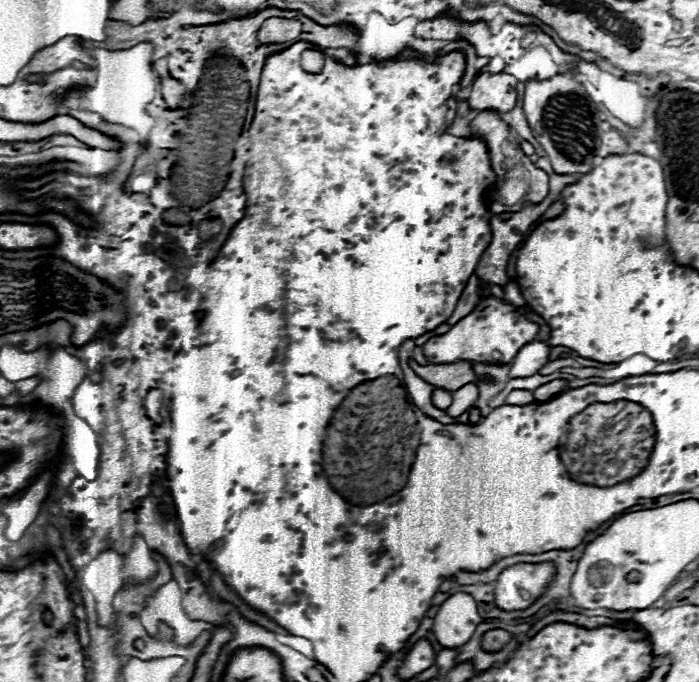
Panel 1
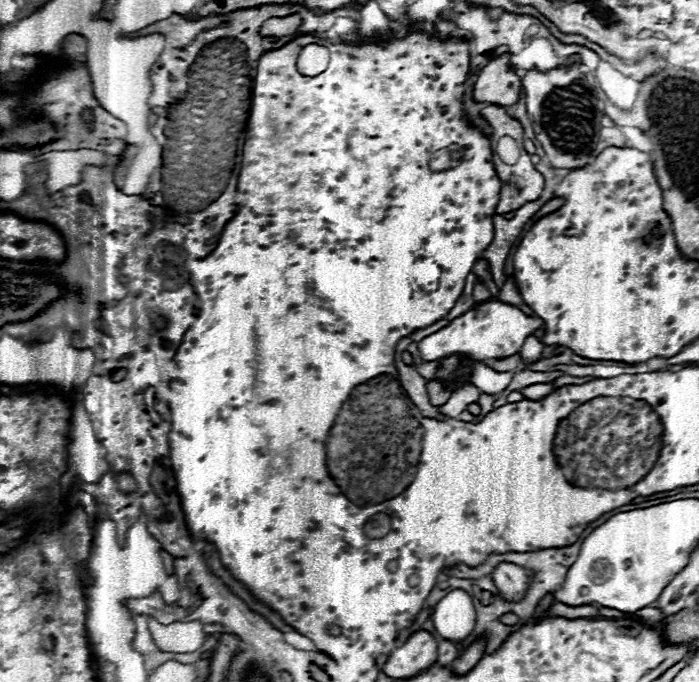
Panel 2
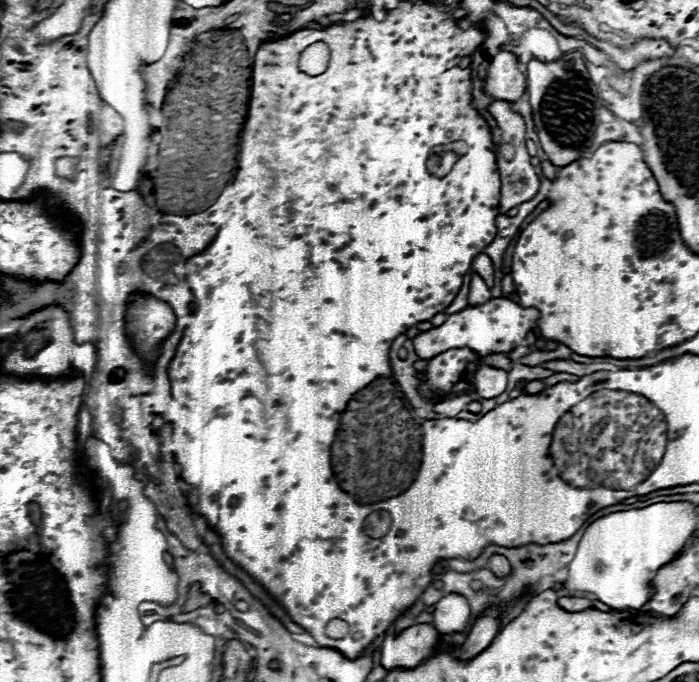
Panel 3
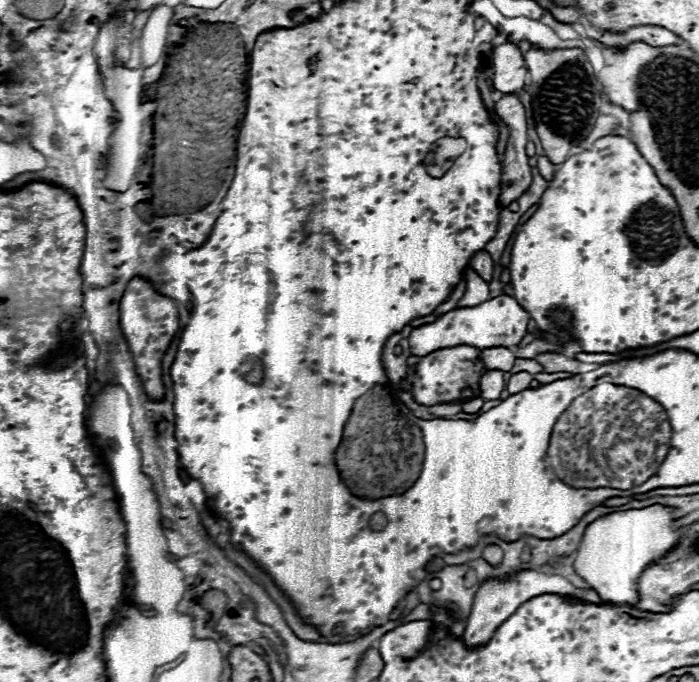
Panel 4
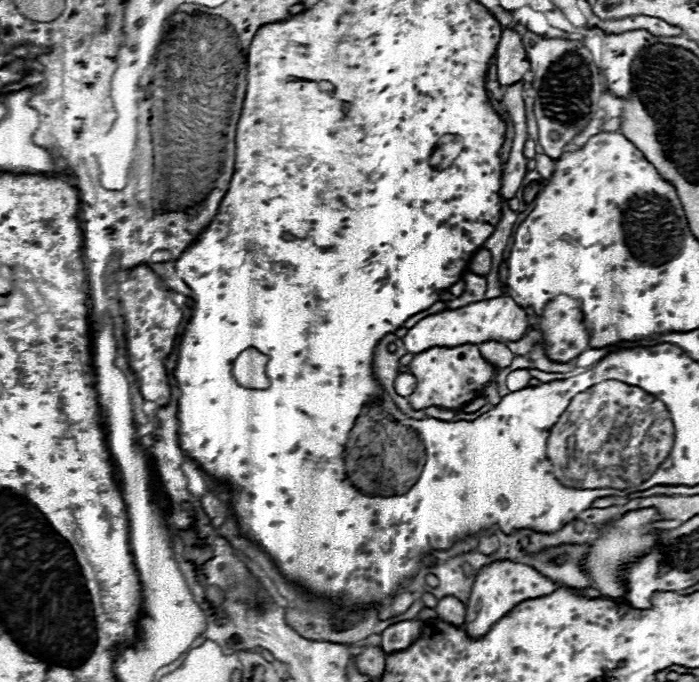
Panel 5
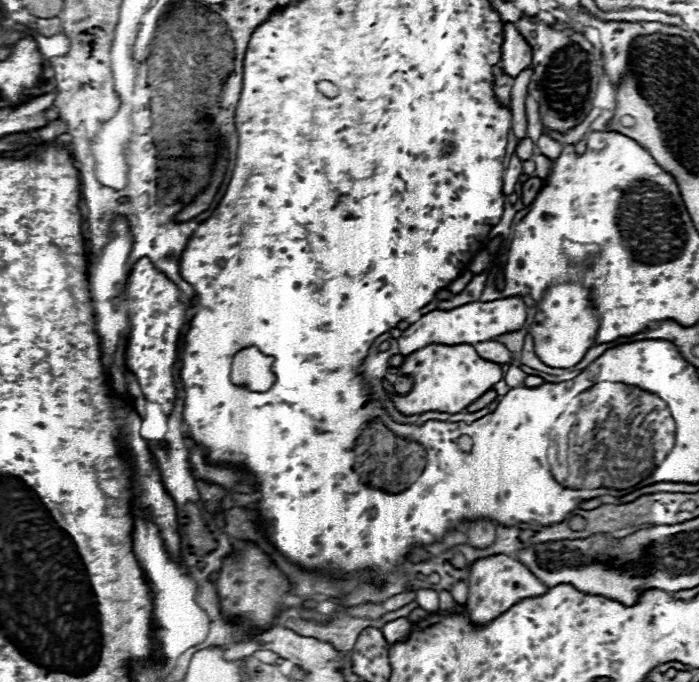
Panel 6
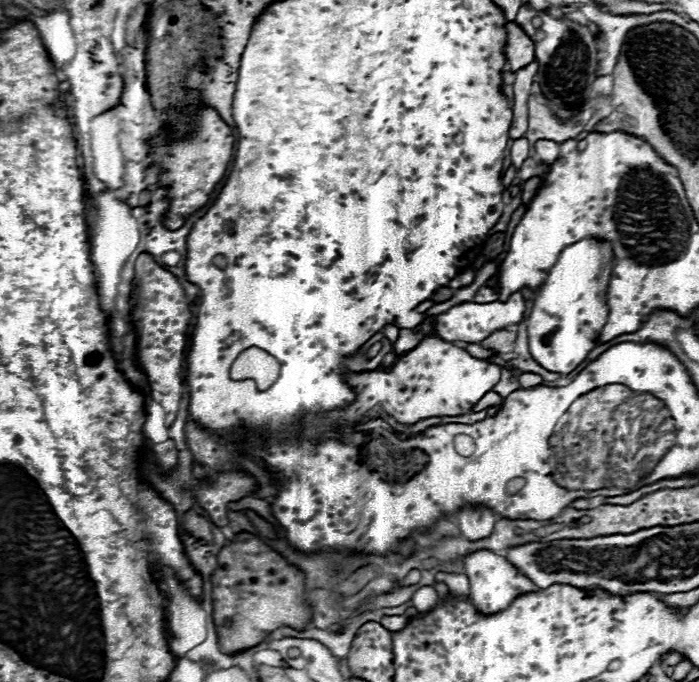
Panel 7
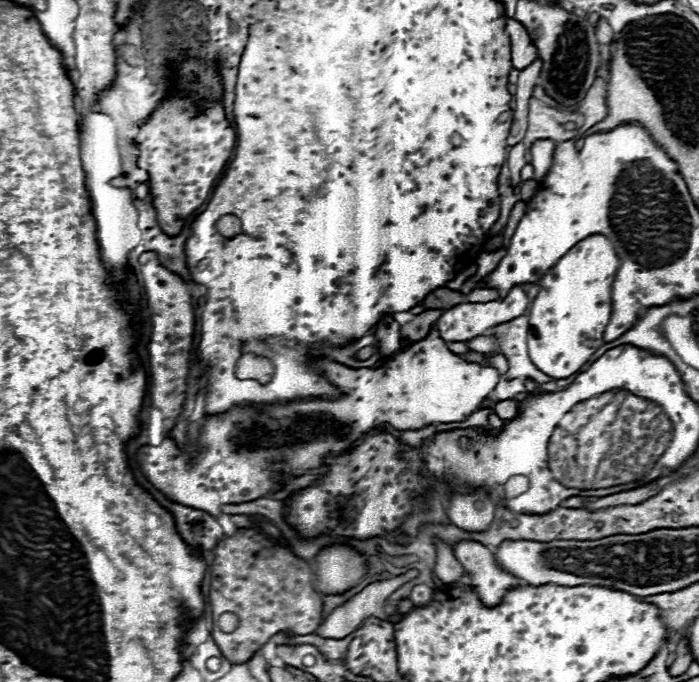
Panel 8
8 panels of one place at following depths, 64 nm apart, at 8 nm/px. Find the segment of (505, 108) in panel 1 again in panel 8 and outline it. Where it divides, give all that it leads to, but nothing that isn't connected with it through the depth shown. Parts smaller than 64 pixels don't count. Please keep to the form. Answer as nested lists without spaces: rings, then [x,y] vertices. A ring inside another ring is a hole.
[[[508,18],[506,30],[508,30],[508,36],[510,36],[510,44],[512,44],[510,46],[512,68],[522,70],[538,58],[538,50],[534,46],[534,42],[530,40],[526,28],[520,22],[516,22],[514,18]]]

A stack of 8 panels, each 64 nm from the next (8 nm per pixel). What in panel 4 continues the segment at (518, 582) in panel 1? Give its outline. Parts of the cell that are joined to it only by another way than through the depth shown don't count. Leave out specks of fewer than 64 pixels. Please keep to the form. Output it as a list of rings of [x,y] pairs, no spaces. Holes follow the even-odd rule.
[[[488,546],[484,548],[484,560],[492,566],[500,566],[502,564],[502,550],[498,546]]]

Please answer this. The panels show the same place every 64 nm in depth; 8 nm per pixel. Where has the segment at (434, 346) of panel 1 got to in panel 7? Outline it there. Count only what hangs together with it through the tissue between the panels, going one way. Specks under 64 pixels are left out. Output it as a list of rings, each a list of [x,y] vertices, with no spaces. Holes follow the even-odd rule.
[[[514,292],[506,302],[498,302],[498,300],[496,302],[486,302],[486,304],[464,302],[464,304],[458,304],[458,306],[450,308],[448,312],[424,318],[414,328],[400,330],[400,336],[396,340],[396,354],[406,354],[410,350],[414,350],[428,334],[434,334],[436,338],[440,338],[444,342],[468,342],[468,344],[482,342],[484,338],[488,338],[496,330],[502,330],[506,326],[522,322],[524,320],[524,312],[526,312],[526,300],[524,300],[524,296],[520,292]]]

